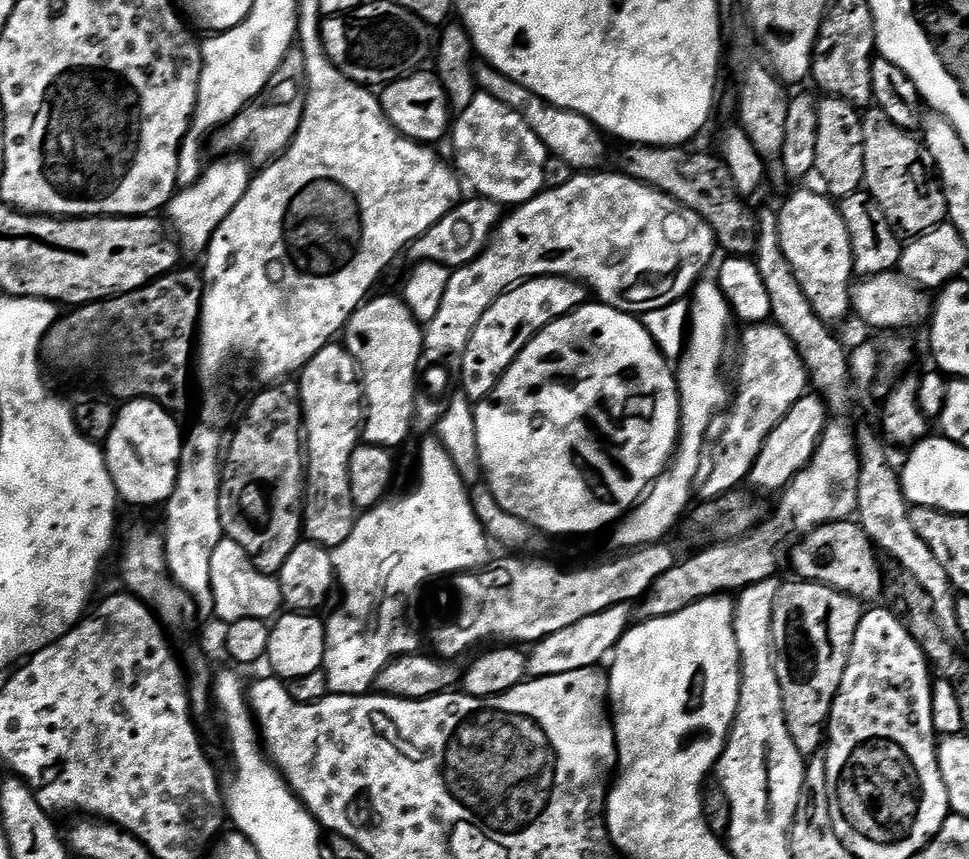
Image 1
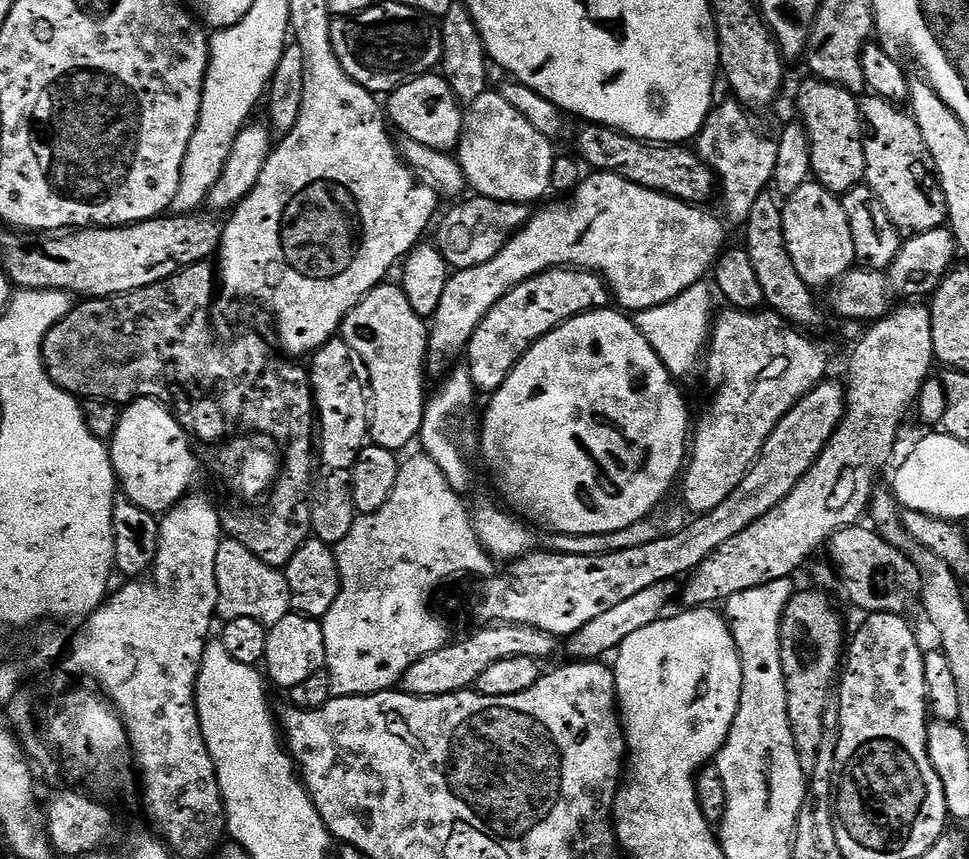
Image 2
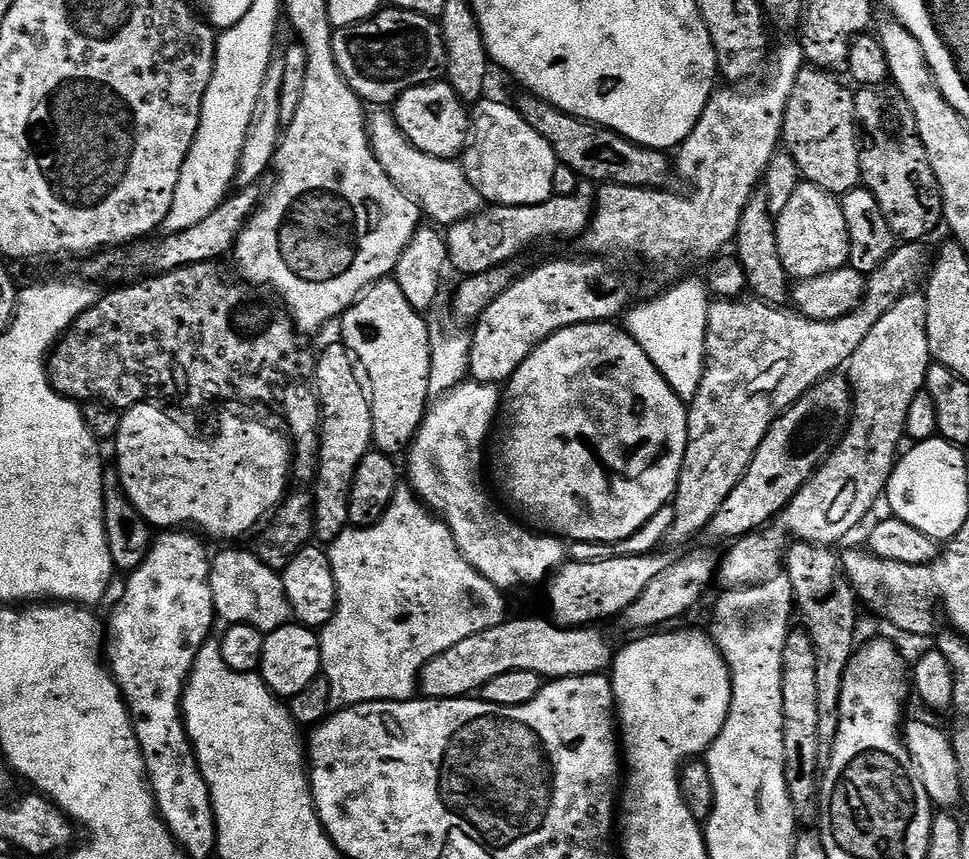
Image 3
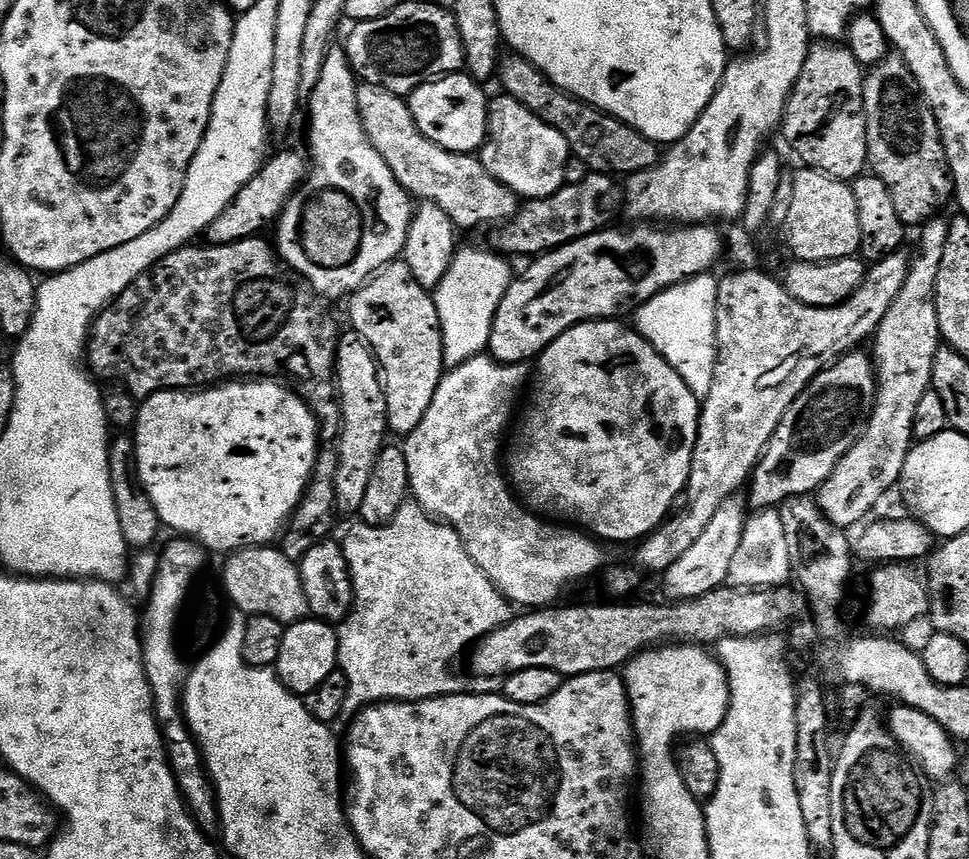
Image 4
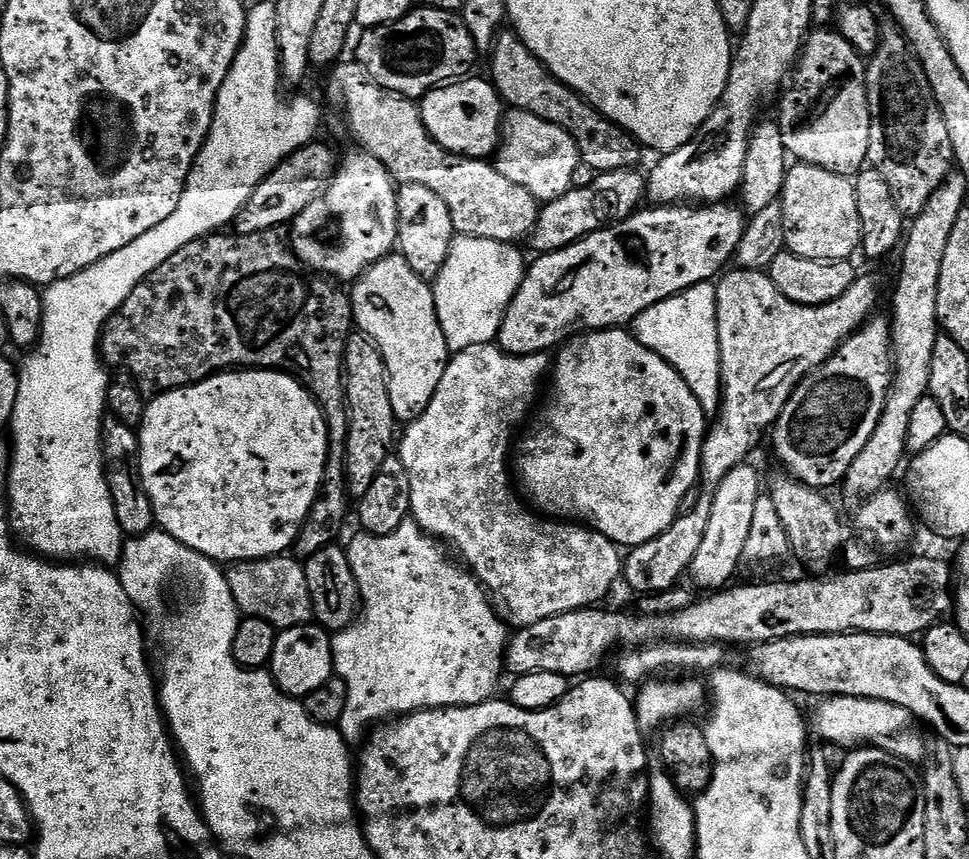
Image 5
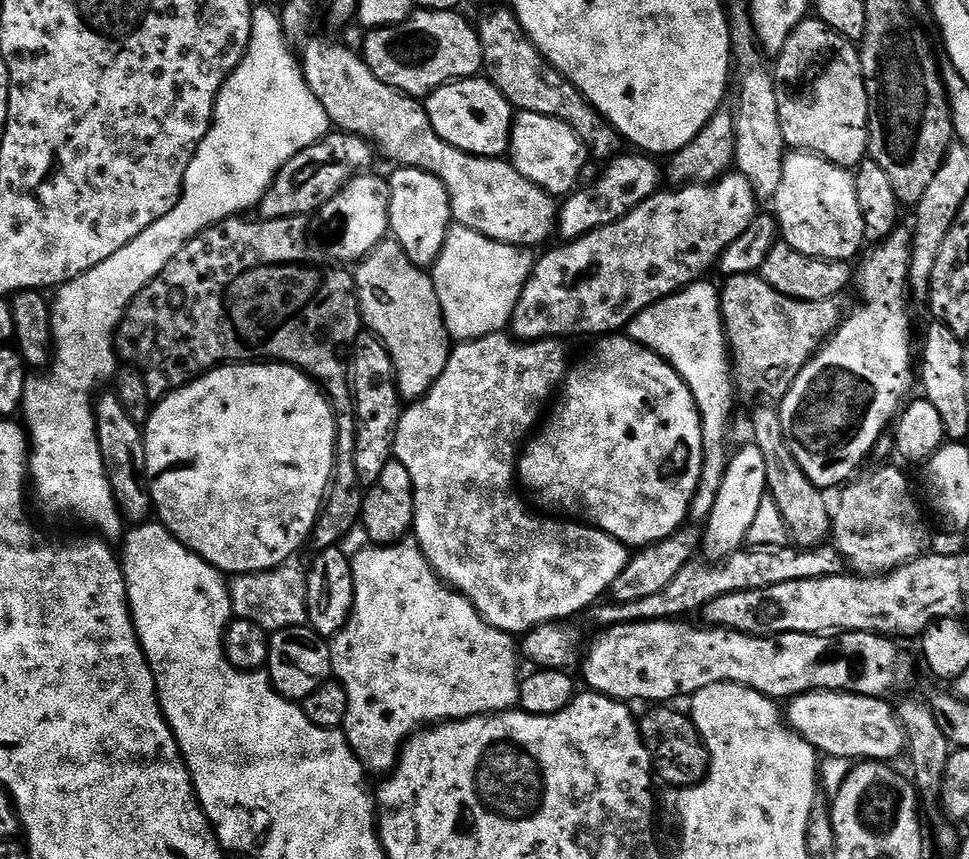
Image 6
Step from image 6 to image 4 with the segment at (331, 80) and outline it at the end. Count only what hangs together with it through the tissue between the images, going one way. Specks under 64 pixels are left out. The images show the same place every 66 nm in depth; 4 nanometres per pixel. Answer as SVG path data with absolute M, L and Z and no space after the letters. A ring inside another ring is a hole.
M361 83L356 89L356 101L364 132L374 150L382 154L386 166L390 166L393 178L413 197L442 206L457 229L476 228L479 224L496 226L512 220L520 212L521 197L502 186L502 182L488 173L475 155L448 152L430 142L430 138L418 130L408 109L407 99L401 93L387 92L385 88Z

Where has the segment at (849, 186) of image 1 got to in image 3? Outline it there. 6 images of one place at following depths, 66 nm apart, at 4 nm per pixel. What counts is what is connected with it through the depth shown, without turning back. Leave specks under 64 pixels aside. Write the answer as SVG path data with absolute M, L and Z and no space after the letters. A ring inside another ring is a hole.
M806 66L798 74L794 82L794 94L790 94L790 102L784 115L784 131L786 140L796 147L803 175L813 184L821 184L828 189L831 184L849 184L851 188L861 183L864 171L862 159L862 129L856 118L856 92L848 84L843 84L836 77L835 71L819 66Z

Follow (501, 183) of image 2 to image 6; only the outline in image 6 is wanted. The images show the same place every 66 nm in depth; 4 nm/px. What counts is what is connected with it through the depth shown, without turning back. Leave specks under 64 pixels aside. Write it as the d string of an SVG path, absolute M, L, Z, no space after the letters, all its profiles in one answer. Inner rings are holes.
M517 111L512 122L512 137L508 143L507 155L510 163L522 178L534 182L554 198L564 198L577 191L578 174L584 163L590 160L584 143L558 118L546 118L546 114L530 114Z

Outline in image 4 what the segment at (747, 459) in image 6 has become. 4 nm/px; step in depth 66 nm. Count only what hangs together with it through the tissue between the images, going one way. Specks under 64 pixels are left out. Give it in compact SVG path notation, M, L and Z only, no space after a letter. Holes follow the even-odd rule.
M743 499L727 500L718 510L718 514L714 514L710 526L706 526L702 538L698 538L698 542L694 542L694 546L690 546L690 550L686 550L686 554L682 554L682 558L678 558L678 562L674 562L670 570L662 573L664 592L669 601L693 600L702 594L710 594L710 590L725 587L730 562L742 542L746 519L744 508L746 509L746 504Z

